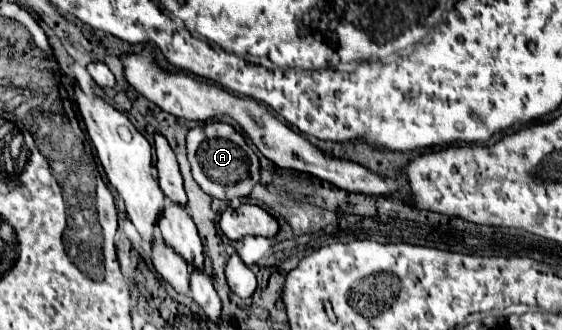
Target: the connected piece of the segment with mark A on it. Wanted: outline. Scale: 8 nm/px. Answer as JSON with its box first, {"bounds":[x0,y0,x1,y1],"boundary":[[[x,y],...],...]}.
{"bounds":[188,122,260,200],"boundary":[[[210,122],[196,126],[188,132],[188,160],[192,164],[192,176],[198,186],[220,200],[246,198],[254,184],[260,180],[260,162],[244,134],[224,122]]]}

